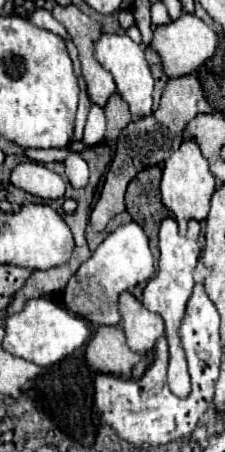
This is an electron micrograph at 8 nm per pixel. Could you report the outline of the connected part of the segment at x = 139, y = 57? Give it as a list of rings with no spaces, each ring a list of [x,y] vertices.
[[[102,33],[96,41],[94,41],[94,57],[96,61],[108,69],[114,77],[116,89],[120,93],[120,97],[128,103],[130,113],[136,117],[146,117],[152,113],[152,87],[154,87],[154,79],[150,75],[148,69],[148,61],[144,57],[144,47],[136,45],[130,37],[126,35],[108,35]]]

